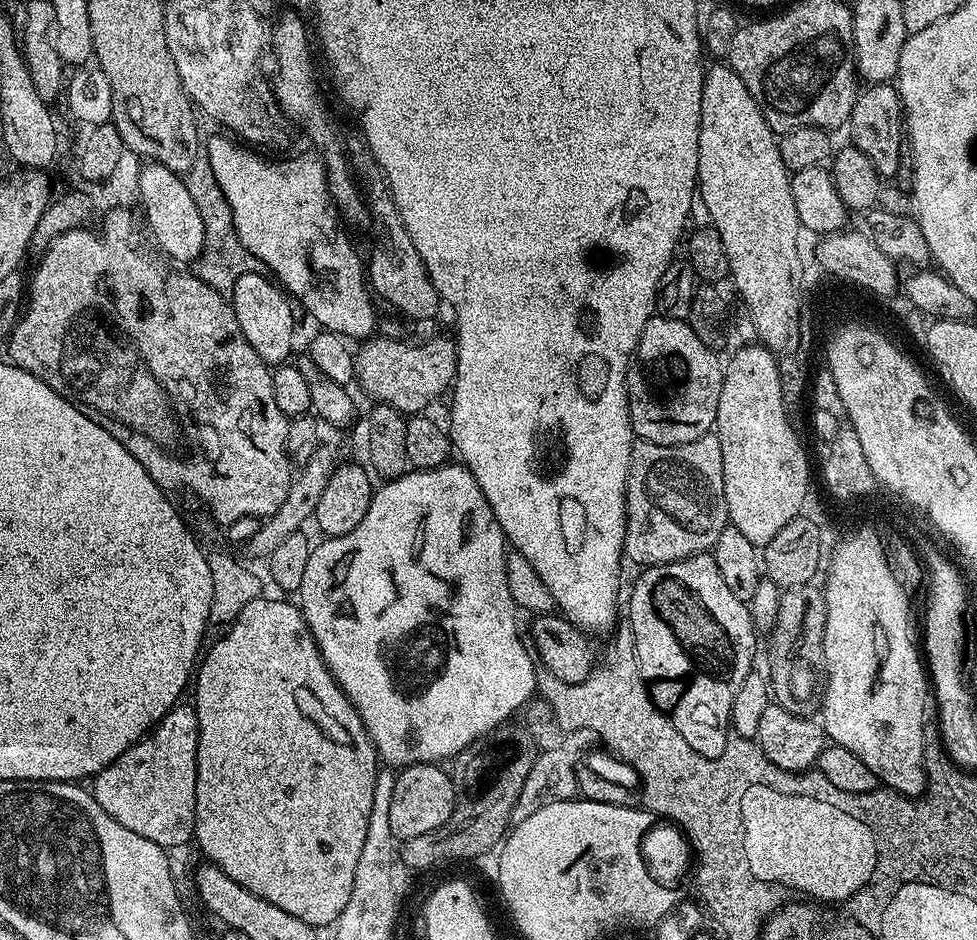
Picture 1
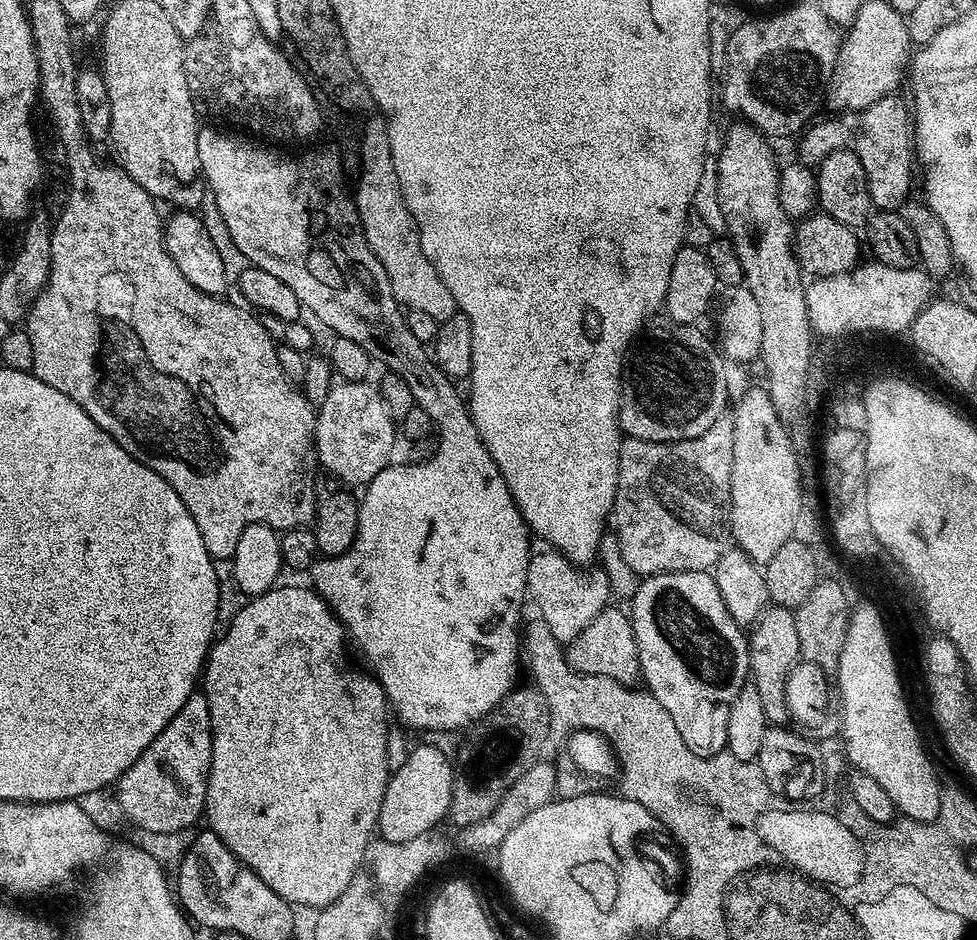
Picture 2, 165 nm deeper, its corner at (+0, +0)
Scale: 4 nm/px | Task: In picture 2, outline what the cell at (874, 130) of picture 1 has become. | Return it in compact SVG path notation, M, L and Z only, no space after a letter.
M893 94L874 102L874 106L865 108L859 113L860 120L854 124L854 151L862 162L862 170L866 170L866 186L870 190L873 205L880 210L896 210L905 200L909 199L912 188L912 164L914 168L914 153L916 151L916 137L914 135L914 116L899 100L899 95Z

